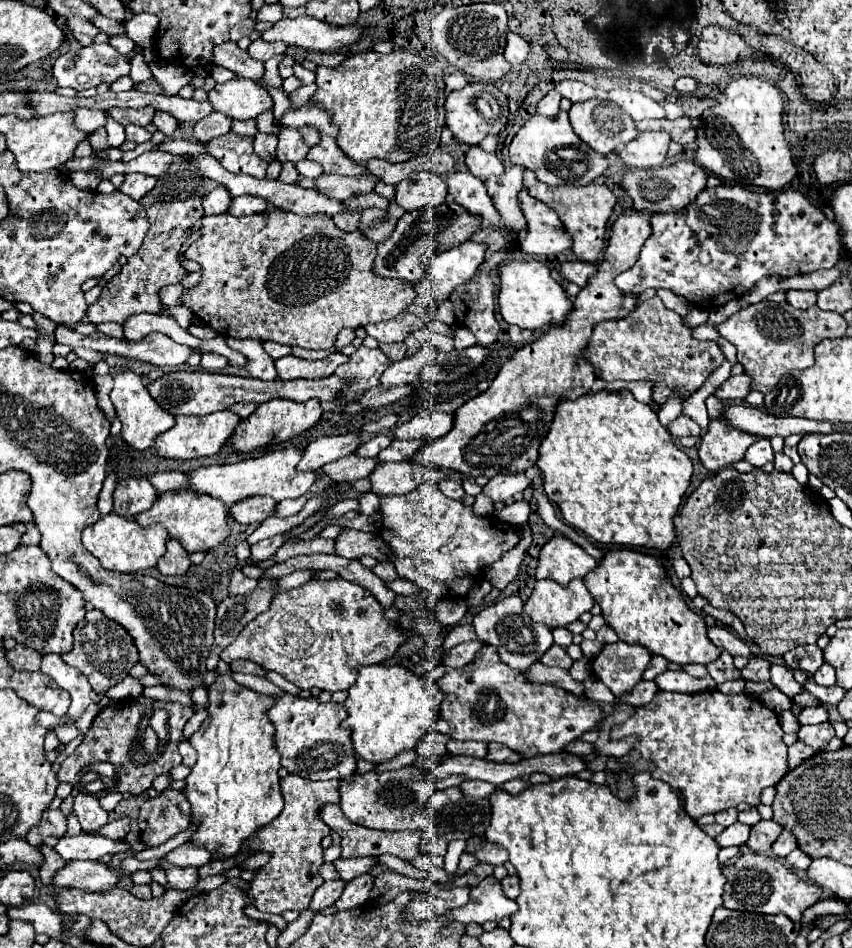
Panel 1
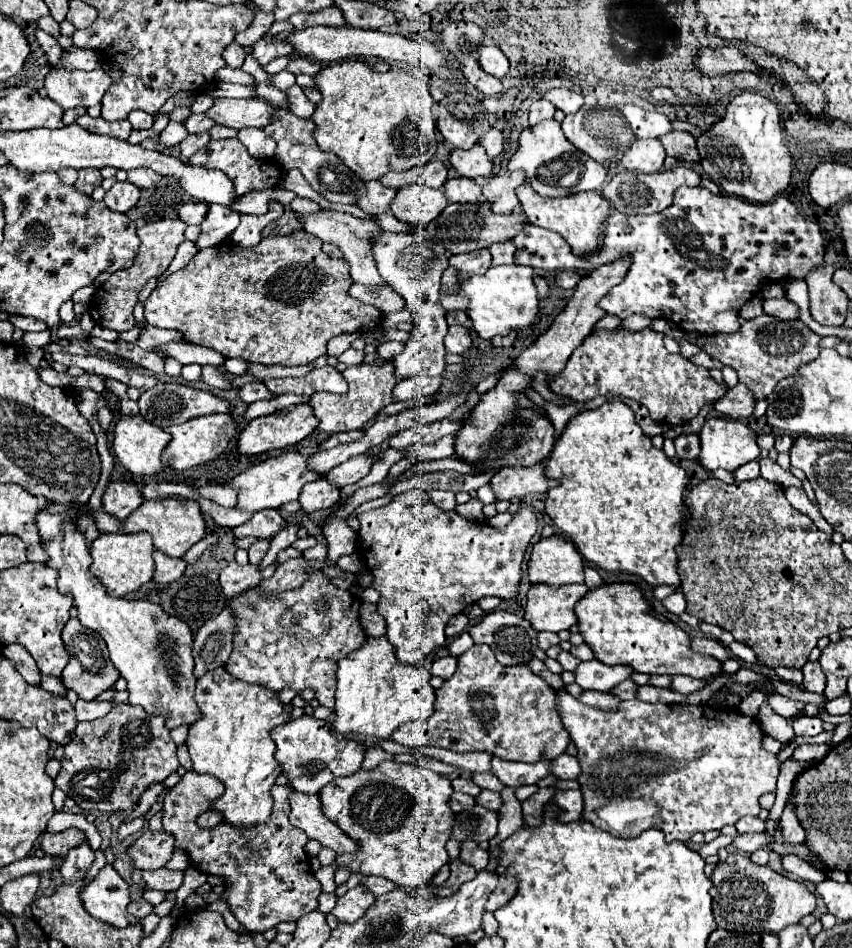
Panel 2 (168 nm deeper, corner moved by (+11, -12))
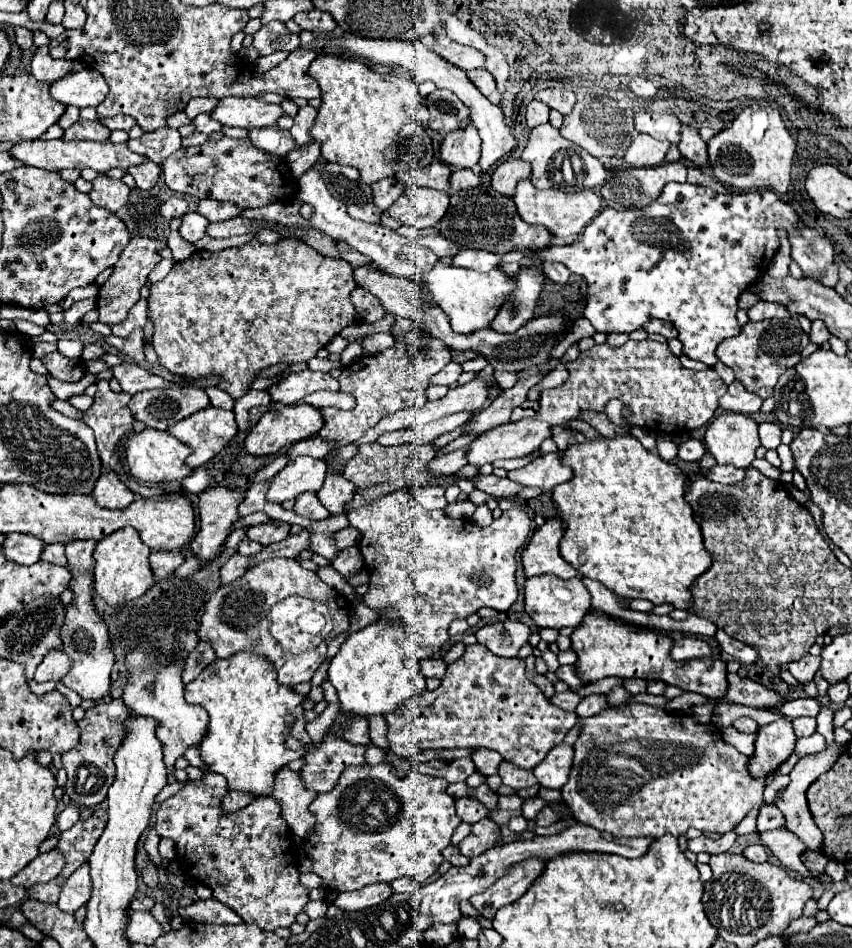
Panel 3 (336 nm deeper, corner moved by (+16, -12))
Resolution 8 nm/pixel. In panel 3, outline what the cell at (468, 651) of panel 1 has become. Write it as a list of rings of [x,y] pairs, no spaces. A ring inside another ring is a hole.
[[[424,659],[422,661],[422,675],[424,677],[438,677],[442,679],[446,673],[446,663],[442,659]]]

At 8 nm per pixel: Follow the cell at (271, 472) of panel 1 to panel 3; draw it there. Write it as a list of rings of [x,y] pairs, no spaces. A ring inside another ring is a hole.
[[[298,457],[274,475],[272,485],[266,493],[268,501],[282,503],[296,499],[302,493],[318,493],[326,477],[326,461],[312,457]]]

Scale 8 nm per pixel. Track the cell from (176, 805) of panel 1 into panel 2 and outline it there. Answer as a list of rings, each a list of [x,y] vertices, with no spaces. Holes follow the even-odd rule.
[[[147,829],[133,845],[127,847],[127,855],[141,871],[153,871],[163,867],[175,849],[173,837],[165,831],[151,831]]]

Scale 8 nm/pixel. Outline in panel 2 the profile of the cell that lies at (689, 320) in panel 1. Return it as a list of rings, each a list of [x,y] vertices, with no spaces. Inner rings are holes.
[[[761,315],[761,317],[745,321],[739,327],[739,331],[735,331],[735,333],[709,335],[709,337],[705,337],[705,335],[693,337],[691,333],[685,333],[679,325],[673,325],[673,321],[665,321],[665,319],[655,319],[649,327],[655,331],[661,331],[663,335],[667,335],[675,341],[689,341],[689,343],[697,345],[699,349],[703,349],[705,353],[709,353],[713,359],[719,359],[723,365],[733,367],[739,375],[739,381],[743,385],[747,385],[751,393],[755,393],[757,401],[765,399],[781,379],[795,375],[803,363],[813,361],[821,353],[819,343],[823,339],[817,333],[813,333],[799,319],[781,321],[771,315]]]

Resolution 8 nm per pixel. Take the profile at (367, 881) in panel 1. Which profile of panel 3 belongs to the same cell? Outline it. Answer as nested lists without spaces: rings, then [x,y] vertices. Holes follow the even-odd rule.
[[[372,883],[364,889],[356,889],[352,893],[340,893],[334,901],[334,905],[342,907],[344,911],[362,911],[368,907],[374,907],[382,901],[386,901],[392,895],[390,883]]]

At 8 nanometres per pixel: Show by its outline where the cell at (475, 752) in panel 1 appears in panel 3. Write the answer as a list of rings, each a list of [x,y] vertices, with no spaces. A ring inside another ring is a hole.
[[[478,749],[472,755],[472,761],[476,763],[476,769],[480,773],[484,773],[484,775],[496,775],[500,763],[504,761],[504,757],[500,753],[496,753],[496,751],[490,751],[490,749]]]

